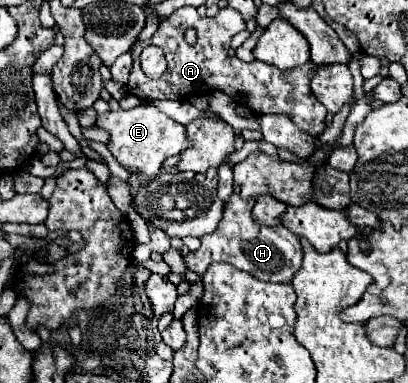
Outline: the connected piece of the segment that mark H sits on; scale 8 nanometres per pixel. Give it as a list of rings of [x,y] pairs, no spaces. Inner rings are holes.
[[[230,196],[224,204],[224,214],[218,228],[212,234],[202,236],[202,246],[196,252],[184,256],[188,270],[202,276],[212,262],[228,262],[238,270],[244,270],[252,276],[258,276],[264,282],[290,282],[296,270],[302,264],[302,246],[300,238],[286,230],[282,224],[266,228],[252,220],[254,200],[242,200],[240,196]]]

